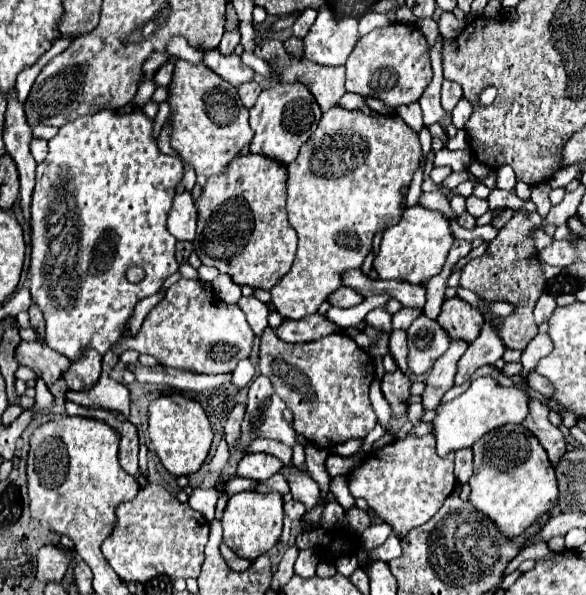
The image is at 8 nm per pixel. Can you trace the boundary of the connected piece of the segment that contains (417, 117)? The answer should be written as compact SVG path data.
M418 102L408 104L408 106L400 106L396 112L402 116L402 120L404 120L412 130L416 130L416 132L422 130L424 120L422 120L422 110L420 110L420 104L418 104Z

